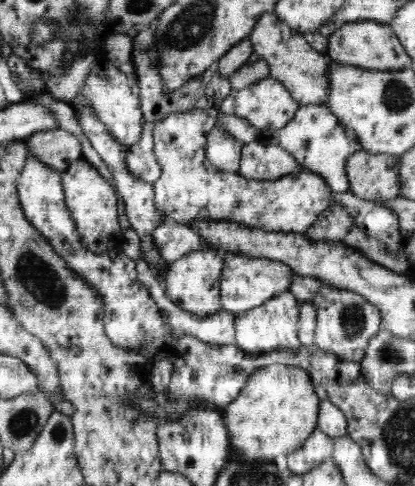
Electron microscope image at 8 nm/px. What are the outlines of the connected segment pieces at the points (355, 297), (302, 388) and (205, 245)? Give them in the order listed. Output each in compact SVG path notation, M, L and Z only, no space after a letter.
M324 283L316 299L317 308L316 347L342 360L360 363L369 341L381 330L381 313L364 296Z
M274 364L258 369L251 374L236 400L228 404L222 412L230 446L232 446L237 460L274 462L278 456L288 456L290 452L300 448L311 432L317 428L319 410L319 397L314 392L308 373L299 366Z
M174 221L157 226L152 231L153 243L166 265L172 265L184 254L194 250L213 250L212 245L194 229Z

